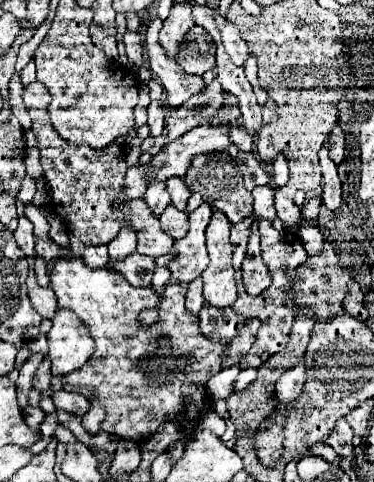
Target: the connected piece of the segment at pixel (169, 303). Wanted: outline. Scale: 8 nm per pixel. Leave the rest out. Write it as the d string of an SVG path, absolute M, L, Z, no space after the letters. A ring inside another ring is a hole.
M81 259L55 261L49 277L59 309L73 311L95 341L95 353L89 363L65 377L65 391L77 391L87 397L97 389L107 409L101 425L103 431L139 445L169 421L181 431L199 427L211 429L217 437L225 433L225 421L211 411L211 397L205 383L223 367L237 365L247 355L259 321L251 319L227 344L201 333L199 317L187 313L183 305L187 291L183 283L165 285L161 293L155 293L151 287L133 287L115 269L91 269ZM149 309L157 309L159 319L145 327L139 315ZM177 361L183 361L183 365L177 365Z

